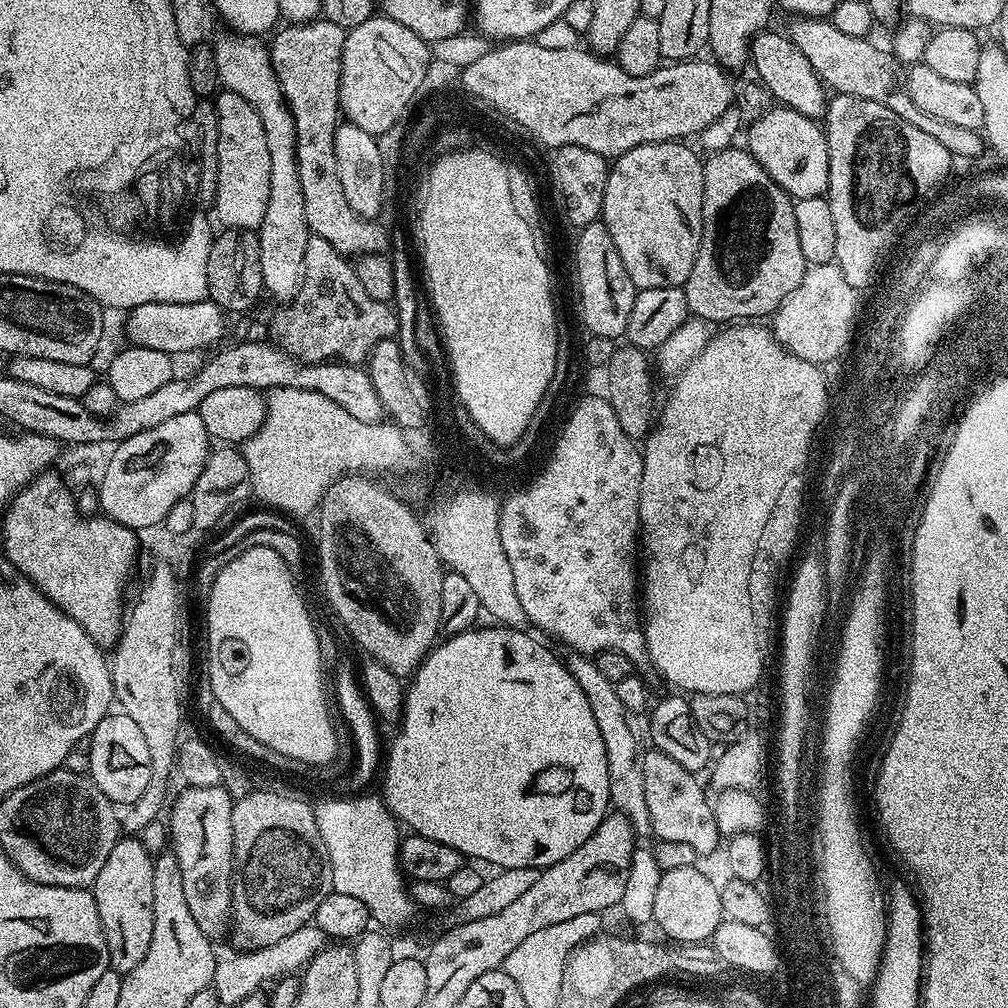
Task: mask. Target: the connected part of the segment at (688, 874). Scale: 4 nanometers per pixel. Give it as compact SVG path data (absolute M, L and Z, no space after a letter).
M681 866L679 870L661 872L655 891L654 924L669 936L669 941L677 940L680 946L711 941L724 915L718 884L698 869L696 866Z

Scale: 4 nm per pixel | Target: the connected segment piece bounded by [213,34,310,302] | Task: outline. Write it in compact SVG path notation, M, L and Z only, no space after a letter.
M228 34L213 45L219 85L228 92L238 94L246 99L258 111L266 131L266 150L270 154L270 198L266 202L266 218L262 218L258 235L260 237L260 261L262 262L262 282L264 292L272 295L279 302L287 302L300 289L304 277L304 259L306 258L306 242L310 235L306 222L306 210L302 202L302 182L298 178L298 158L296 157L297 131L294 130L293 115L284 100L281 87L278 86L273 72L271 53L267 45L256 36Z

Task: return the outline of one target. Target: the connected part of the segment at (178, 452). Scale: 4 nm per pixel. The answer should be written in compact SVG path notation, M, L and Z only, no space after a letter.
M199 411L178 414L178 418L154 426L154 430L142 430L142 434L119 441L110 466L98 480L99 511L109 520L133 530L163 525L170 506L185 499L194 482L198 482L209 451L210 437L206 426L202 426Z

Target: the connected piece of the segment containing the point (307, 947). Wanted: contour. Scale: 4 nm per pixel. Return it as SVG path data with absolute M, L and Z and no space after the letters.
M311 922L303 924L301 928L294 930L294 934L286 934L286 938L274 942L274 946L236 950L231 953L233 956L221 955L217 959L210 987L215 992L217 1001L221 1005L235 1006L238 1002L246 999L247 996L259 993L264 980L274 982L281 976L299 973L325 947L326 937L324 932L318 930L318 926Z

